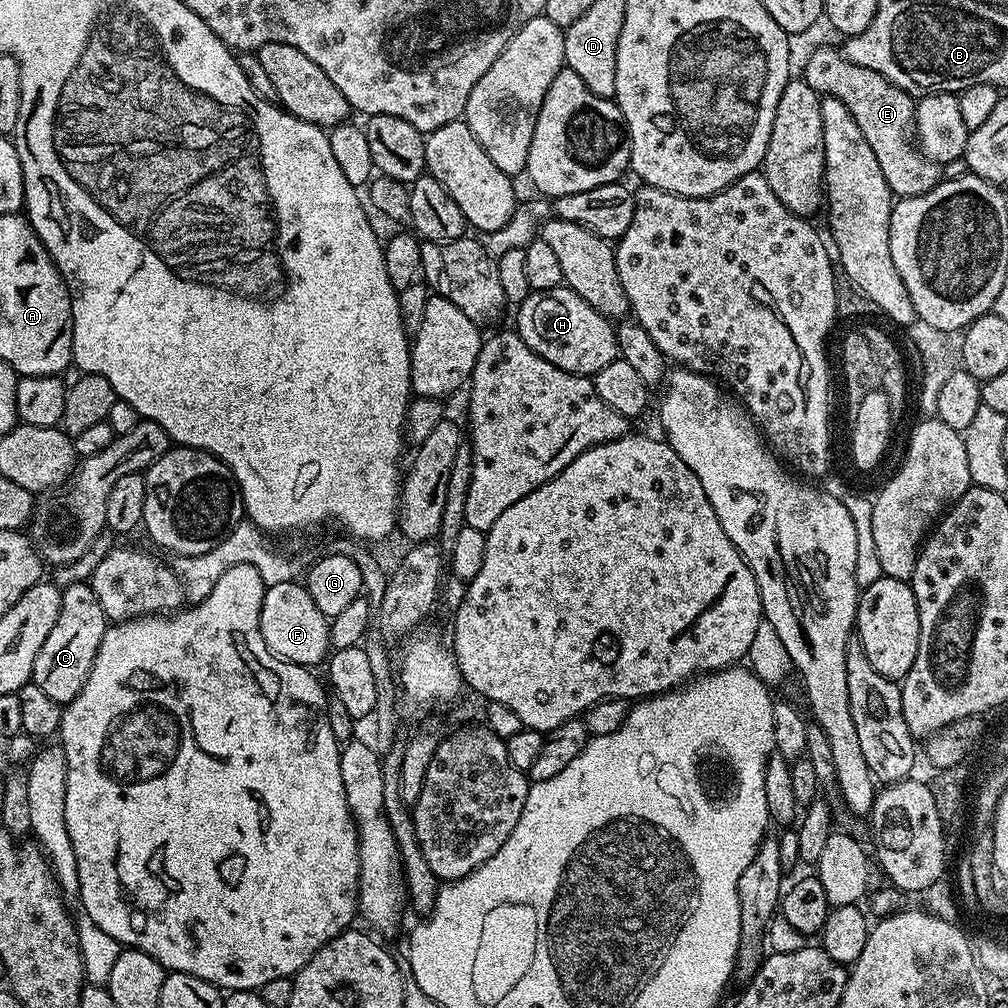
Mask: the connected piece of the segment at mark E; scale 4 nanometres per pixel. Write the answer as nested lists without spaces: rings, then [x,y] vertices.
[[[839,47],[814,49],[804,64],[802,79],[816,92],[831,94],[846,102],[846,110],[854,114],[854,122],[858,122],[862,134],[866,134],[866,142],[870,142],[870,150],[874,150],[874,158],[878,158],[878,166],[882,166],[882,178],[886,178],[886,186],[890,186],[893,197],[921,196],[940,183],[941,165],[920,150],[916,138],[916,100],[910,93],[903,92],[901,88],[882,78],[882,74],[866,70],[866,66],[854,66],[854,62],[846,59]]]

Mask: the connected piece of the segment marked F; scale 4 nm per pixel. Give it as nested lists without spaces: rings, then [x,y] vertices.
[[[295,580],[265,587],[260,611],[260,629],[266,646],[280,660],[305,666],[323,665],[330,652],[329,617],[314,606],[307,587]]]

